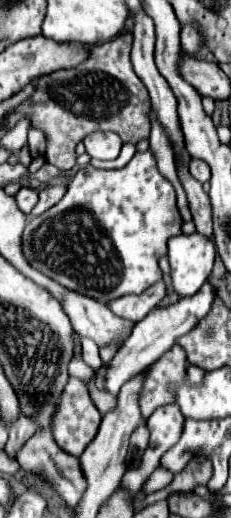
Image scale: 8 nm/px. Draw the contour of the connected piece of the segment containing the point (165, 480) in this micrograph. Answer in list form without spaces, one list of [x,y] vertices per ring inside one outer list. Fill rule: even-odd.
[[[159,464],[159,468],[155,468],[155,472],[153,472],[153,474],[149,476],[149,480],[145,482],[143,492],[151,494],[151,492],[155,492],[155,490],[161,490],[161,488],[169,486],[171,480],[173,480],[173,474],[171,474],[167,468],[161,468],[161,464]]]

